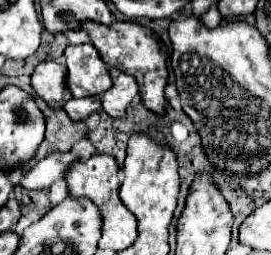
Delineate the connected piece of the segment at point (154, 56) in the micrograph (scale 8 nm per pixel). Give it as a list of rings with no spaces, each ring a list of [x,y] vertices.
[[[85,22],[81,24],[83,30],[87,30],[87,34],[93,40],[93,46],[99,50],[103,62],[109,68],[117,68],[125,74],[131,74],[137,84],[139,84],[139,94],[143,104],[155,112],[157,116],[165,114],[165,86],[167,86],[167,50],[163,46],[163,42],[159,40],[159,36],[155,32],[151,32],[145,26],[139,24],[131,24],[131,22],[113,22],[111,26],[101,26],[95,22]]]

